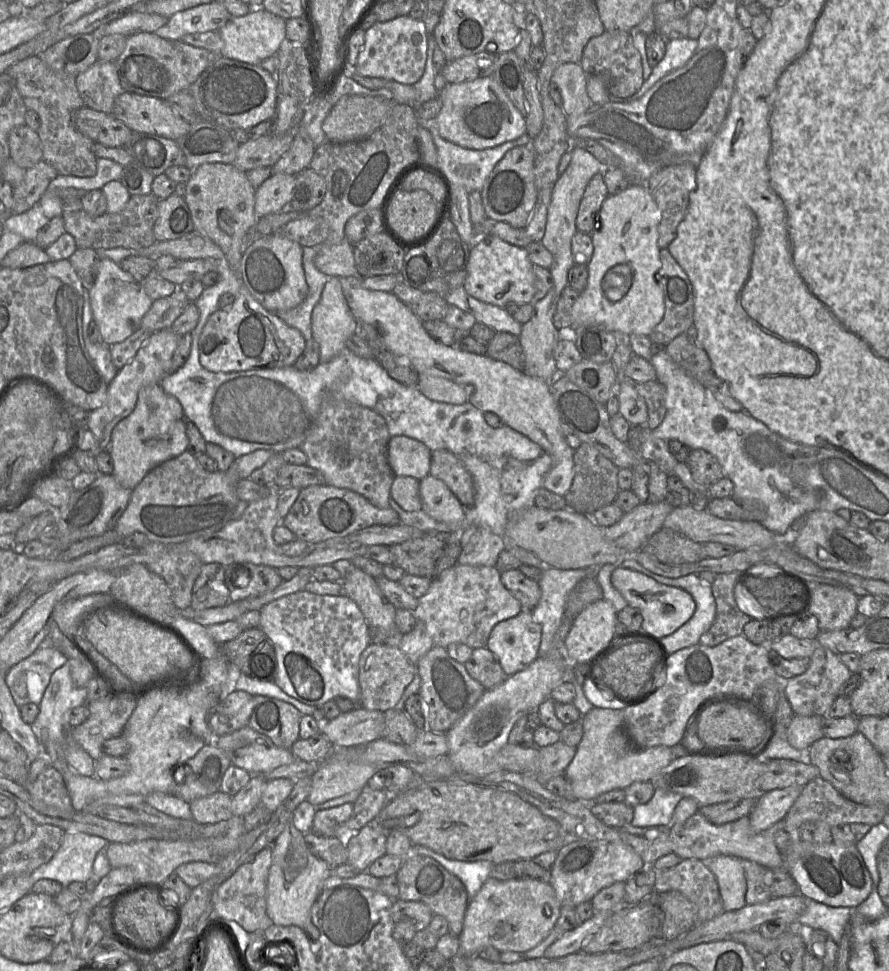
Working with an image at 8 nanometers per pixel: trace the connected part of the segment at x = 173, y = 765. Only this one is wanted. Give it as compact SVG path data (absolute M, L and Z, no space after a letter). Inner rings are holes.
M220 651L216 658L204 659L203 675L198 683L180 691L153 690L139 697L121 735L129 745L125 757L130 769L119 778L102 780L96 776L79 774L67 765L63 746L52 740L44 729L37 728L36 738L42 746L43 756L47 756L49 765L57 769L63 777L74 810L86 811L91 803L121 794L140 794L146 797L160 792L178 796L178 784L185 778L185 763L204 746L213 744L214 735L208 724L208 717L229 695L225 695L227 679L227 659Z

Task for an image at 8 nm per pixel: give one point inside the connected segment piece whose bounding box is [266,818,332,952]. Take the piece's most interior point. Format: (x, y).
(295, 880)

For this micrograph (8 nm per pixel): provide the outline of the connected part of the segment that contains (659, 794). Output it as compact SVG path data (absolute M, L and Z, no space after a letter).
M654 788L654 794L647 803L633 807L630 825L639 828L669 826L675 808L682 798L679 794Z

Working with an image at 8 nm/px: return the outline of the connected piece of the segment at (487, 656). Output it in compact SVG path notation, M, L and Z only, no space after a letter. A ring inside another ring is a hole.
M488 648L473 649L471 657L464 663L464 667L472 678L489 690L502 684L508 677L498 658Z

